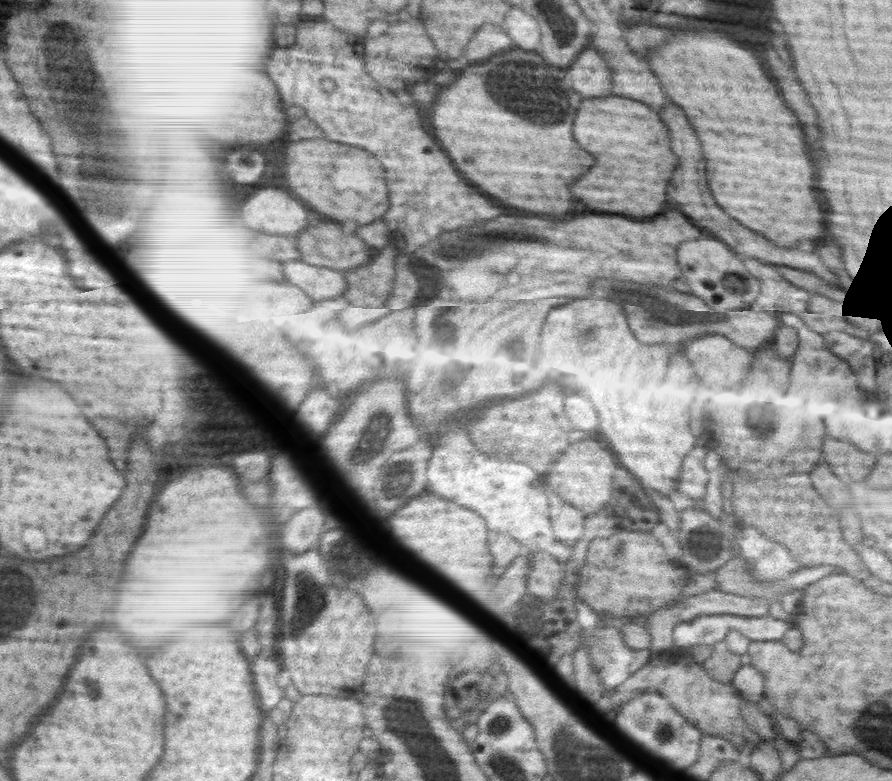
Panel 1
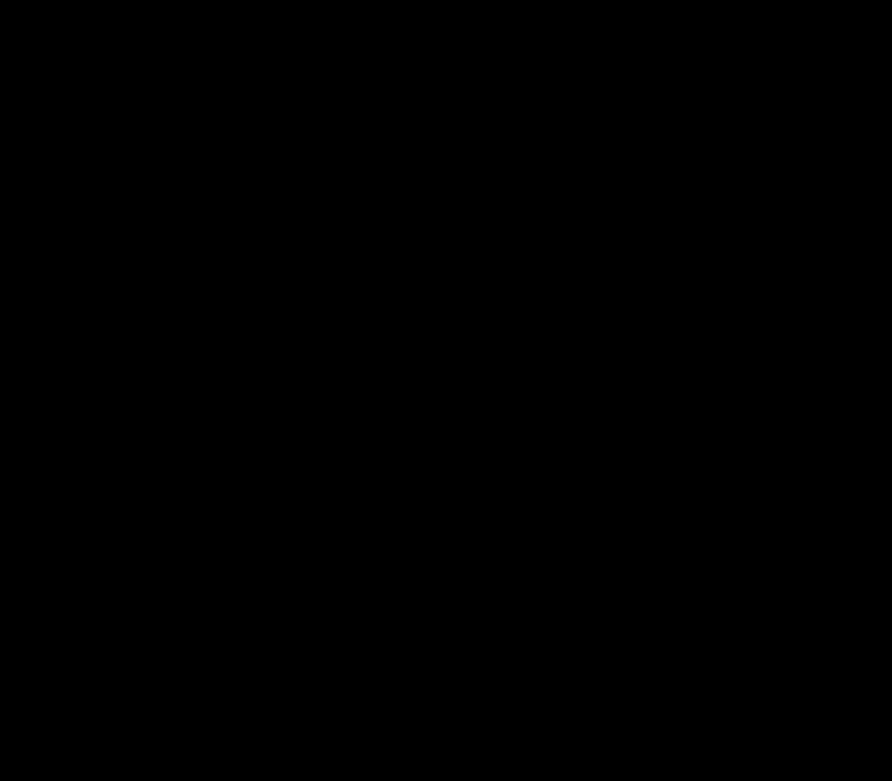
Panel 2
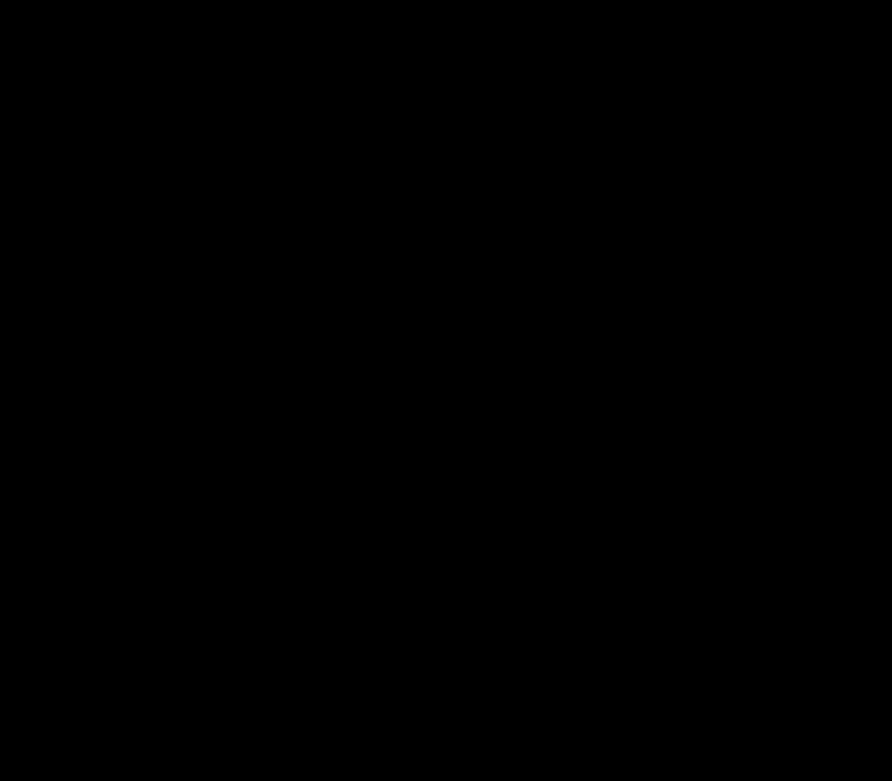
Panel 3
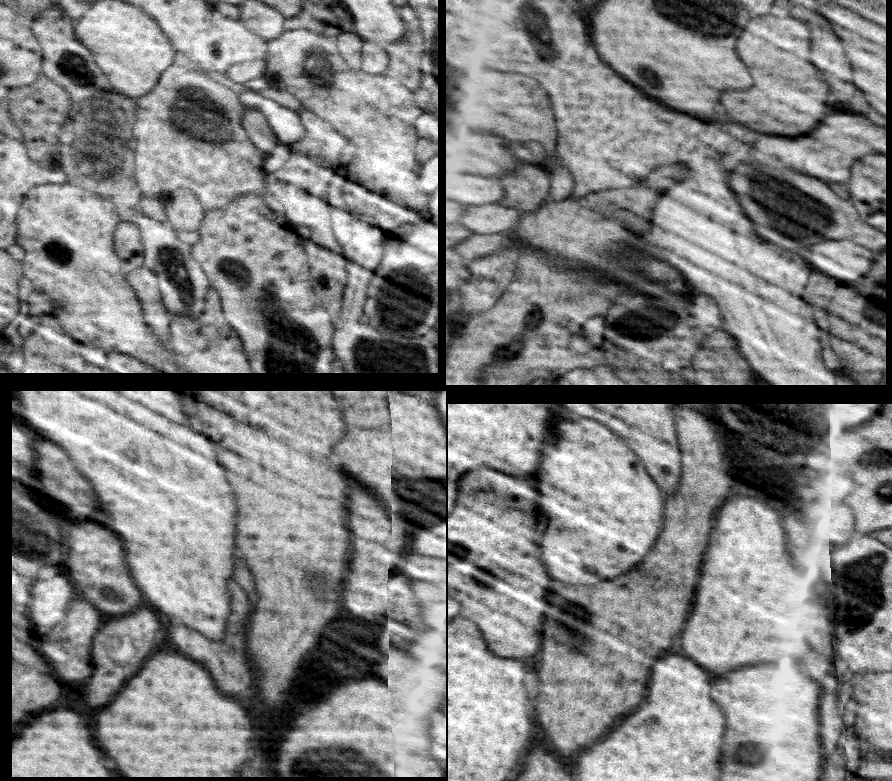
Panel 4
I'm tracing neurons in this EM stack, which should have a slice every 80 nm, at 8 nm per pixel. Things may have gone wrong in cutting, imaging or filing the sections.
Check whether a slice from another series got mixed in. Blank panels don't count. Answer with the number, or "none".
none

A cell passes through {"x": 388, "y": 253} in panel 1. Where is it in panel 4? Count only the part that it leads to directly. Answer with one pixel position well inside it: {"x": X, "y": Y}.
{"x": 526, "y": 187}

